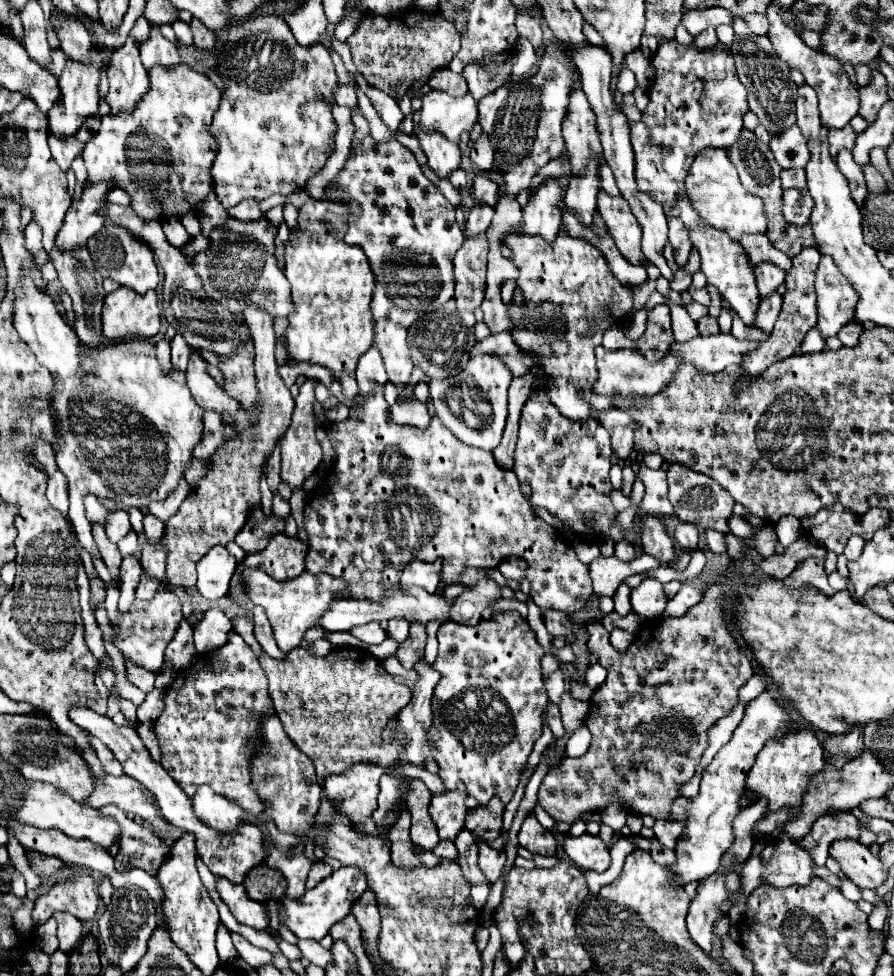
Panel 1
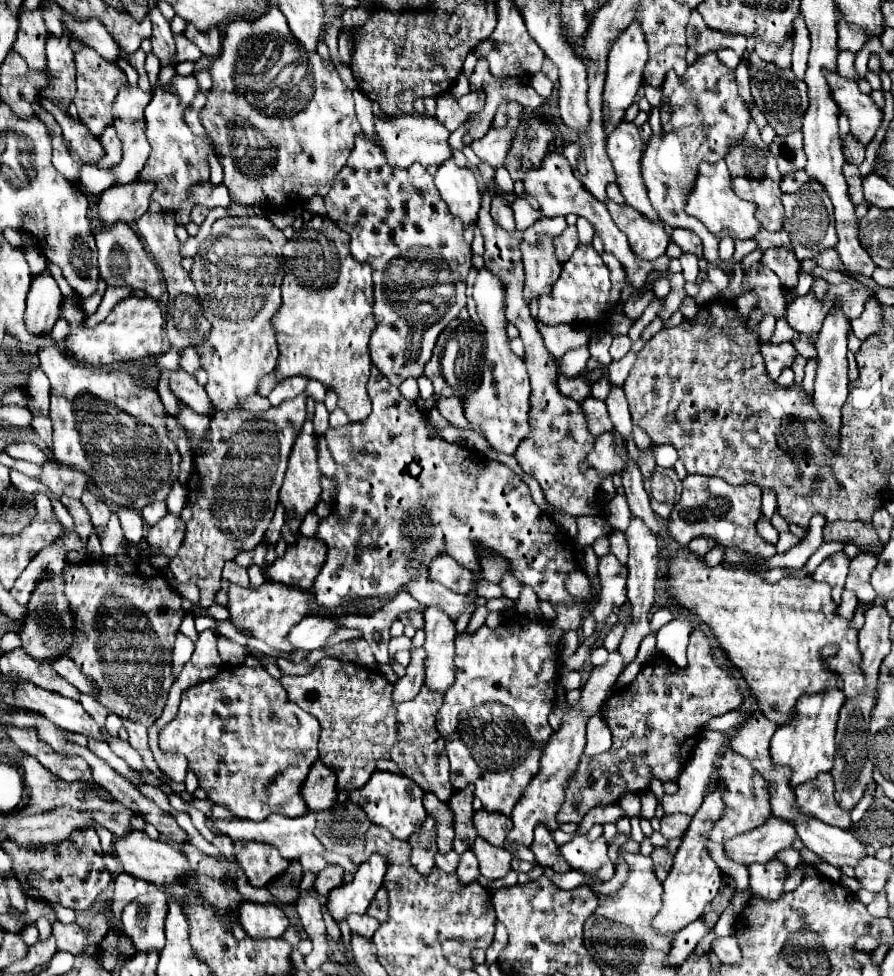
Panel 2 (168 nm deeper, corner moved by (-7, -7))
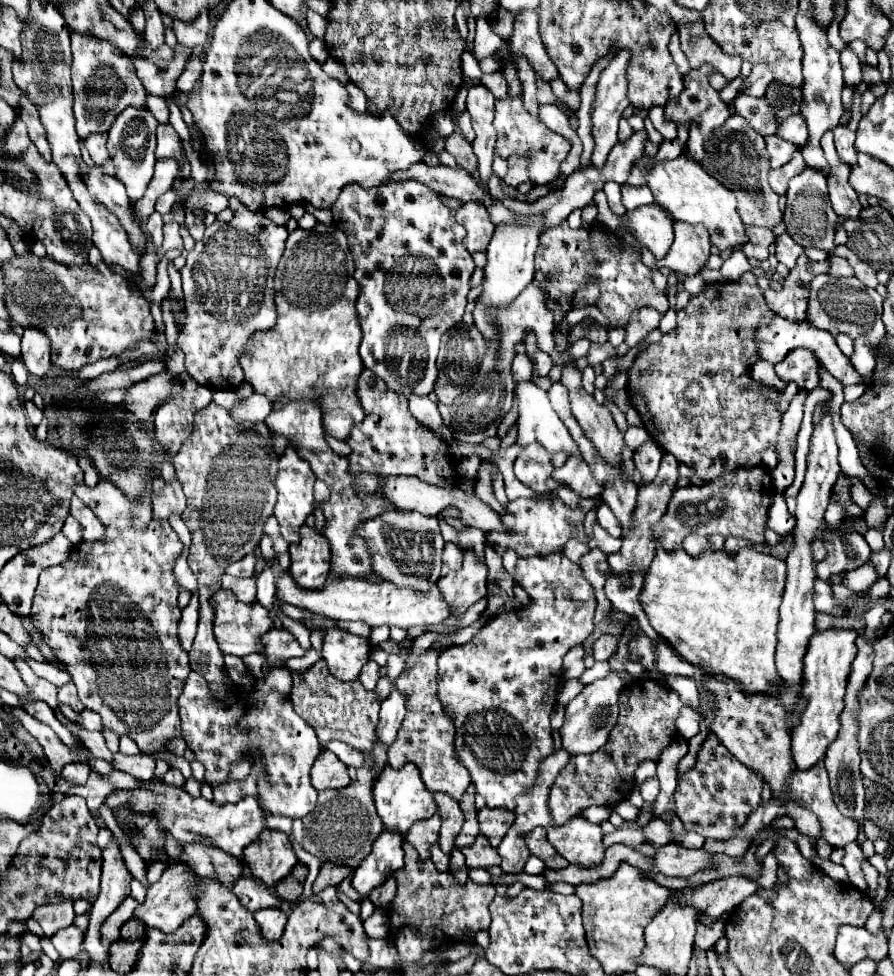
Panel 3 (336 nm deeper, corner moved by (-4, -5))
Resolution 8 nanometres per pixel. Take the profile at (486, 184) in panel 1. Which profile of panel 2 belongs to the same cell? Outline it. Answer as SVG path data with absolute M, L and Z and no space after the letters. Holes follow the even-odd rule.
M517 199L515 203L511 203L513 211L515 211L515 221L517 221L517 229L527 229L531 227L539 217L541 213L535 211L525 199Z

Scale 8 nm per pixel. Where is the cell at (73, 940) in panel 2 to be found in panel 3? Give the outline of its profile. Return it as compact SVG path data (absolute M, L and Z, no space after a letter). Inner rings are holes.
M70 925L70 927L64 927L58 933L54 933L50 939L62 959L74 959L82 951L82 937L84 937L84 933L78 927Z

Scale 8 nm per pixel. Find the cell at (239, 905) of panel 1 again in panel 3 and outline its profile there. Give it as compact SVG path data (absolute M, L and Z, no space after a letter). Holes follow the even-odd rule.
M268 907L268 909L256 911L254 919L260 925L262 937L268 941L276 941L276 937L280 937L280 933L284 933L284 925L286 925L288 915L276 907Z

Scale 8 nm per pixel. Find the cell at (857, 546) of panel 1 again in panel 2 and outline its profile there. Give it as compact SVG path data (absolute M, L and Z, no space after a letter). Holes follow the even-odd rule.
M859 553L855 559L851 559L851 565L849 565L849 575L847 575L847 585L845 589L851 589L859 603L861 605L871 605L877 595L871 587L871 571L875 569L875 563L877 563L877 557L875 555L869 555L869 553Z

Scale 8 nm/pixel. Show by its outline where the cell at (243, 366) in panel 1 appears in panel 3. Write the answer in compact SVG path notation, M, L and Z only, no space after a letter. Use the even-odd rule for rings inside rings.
M240 207L230 223L214 221L210 227L206 227L204 239L196 243L196 247L190 251L186 265L180 269L188 315L186 315L186 325L178 337L178 347L186 355L188 375L200 385L212 389L236 389L244 381L244 371L238 361L242 349L248 345L250 337L256 331L270 329L276 323L274 277L258 273L256 265L260 263L260 255L254 259L252 253L258 253L260 249L284 249L286 237L288 237L286 227L274 225L264 213L252 213L246 207Z

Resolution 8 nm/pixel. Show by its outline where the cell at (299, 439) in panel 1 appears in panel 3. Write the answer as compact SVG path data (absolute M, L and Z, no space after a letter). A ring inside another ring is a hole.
M288 445L284 455L280 457L280 463L278 463L278 477L276 477L278 501L276 501L276 507L274 507L274 515L280 523L280 533L288 543L300 541L300 527L304 525L306 517L314 511L314 493L312 493L314 481L316 481L316 475L312 473L308 461L304 461L296 453L296 447Z

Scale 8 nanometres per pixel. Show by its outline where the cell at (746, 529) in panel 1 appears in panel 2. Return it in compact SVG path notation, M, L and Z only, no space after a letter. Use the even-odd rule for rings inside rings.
M765 517L759 519L759 523L757 523L757 533L759 533L767 543L771 543L771 545L777 543L777 529L771 525L769 519L765 519Z

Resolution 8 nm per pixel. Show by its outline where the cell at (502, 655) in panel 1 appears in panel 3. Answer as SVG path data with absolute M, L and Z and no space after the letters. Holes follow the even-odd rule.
M560 553L518 559L516 583L530 589L530 607L522 609L522 613L512 611L492 617L470 643L452 645L438 657L438 697L456 727L456 755L470 771L476 793L486 799L486 805L510 811L516 809L516 799L534 787L542 759L554 753L550 713L562 683L562 657L592 633L596 609L594 587L584 579L582 569Z

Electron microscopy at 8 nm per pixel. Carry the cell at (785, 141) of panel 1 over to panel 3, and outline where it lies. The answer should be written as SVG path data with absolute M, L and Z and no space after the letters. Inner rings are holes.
M768 135L766 137L766 147L768 147L768 153L770 153L770 167L772 169L778 169L778 167L786 165L798 149L794 143L782 139L780 135Z

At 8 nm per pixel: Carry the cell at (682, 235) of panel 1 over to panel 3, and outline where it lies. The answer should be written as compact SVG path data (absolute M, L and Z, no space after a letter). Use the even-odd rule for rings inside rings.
M674 223L674 243L660 265L672 271L682 271L684 275L696 275L710 255L708 231L704 225Z

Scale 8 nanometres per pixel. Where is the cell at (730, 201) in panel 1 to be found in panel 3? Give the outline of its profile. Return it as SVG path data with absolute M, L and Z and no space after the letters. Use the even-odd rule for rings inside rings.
M682 155L672 161L660 161L646 173L646 185L654 193L656 203L668 209L676 217L676 221L692 225L702 223L710 233L710 243L720 251L726 251L732 245L744 245L748 241L746 225L736 211L734 193L716 177L712 177L700 163L690 161Z

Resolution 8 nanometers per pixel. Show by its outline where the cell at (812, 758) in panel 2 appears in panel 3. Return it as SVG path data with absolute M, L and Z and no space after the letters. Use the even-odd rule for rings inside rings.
M816 631L810 637L808 651L804 657L804 687L802 699L806 707L798 713L798 725L792 727L792 757L800 771L814 767L826 757L826 747L838 737L840 721L838 715L844 709L844 689L850 673L850 663L856 653L856 631Z

